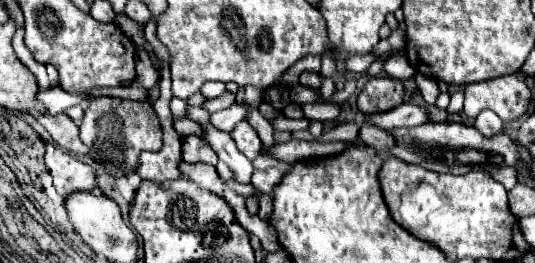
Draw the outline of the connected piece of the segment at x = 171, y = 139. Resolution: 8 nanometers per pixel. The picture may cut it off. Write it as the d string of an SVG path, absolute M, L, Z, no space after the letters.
M162 62L162 82L160 82L160 98L154 102L154 110L160 116L162 132L164 132L164 146L160 152L142 152L140 154L140 168L136 174L144 180L152 180L156 184L162 184L166 180L186 178L180 174L180 134L174 130L172 112L170 112L170 68L166 62Z

